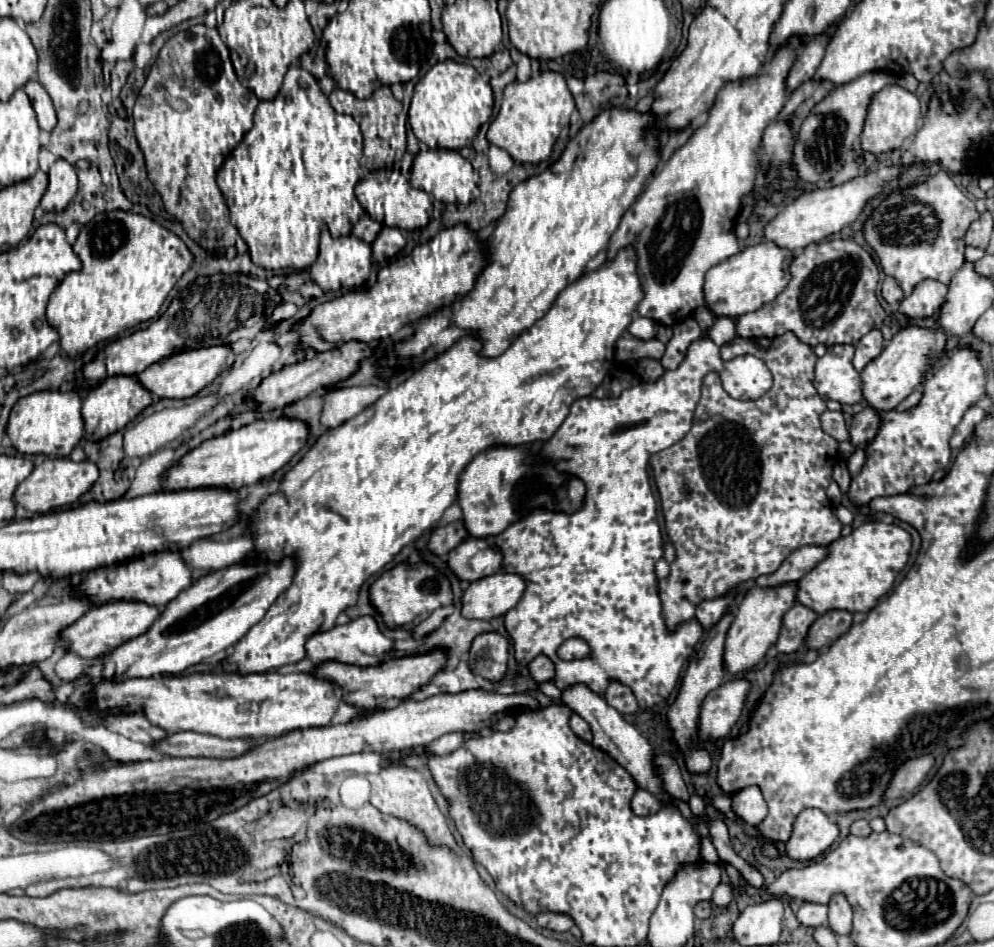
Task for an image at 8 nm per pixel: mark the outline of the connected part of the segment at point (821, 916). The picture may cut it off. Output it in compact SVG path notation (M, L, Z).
M803 903L797 911L797 921L805 927L819 927L827 925L827 905L819 903Z

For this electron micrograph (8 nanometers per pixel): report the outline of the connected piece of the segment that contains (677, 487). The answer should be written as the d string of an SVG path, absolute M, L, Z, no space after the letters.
M793 333L775 337L767 351L757 349L749 339L741 337L721 347L725 361L745 353L765 361L769 371L773 371L773 387L757 401L737 401L725 393L719 373L707 373L687 437L649 459L665 515L665 531L677 551L669 577L657 581L663 619L669 631L693 619L695 607L701 601L715 599L751 577L757 579L759 575L777 571L795 549L805 545L827 547L841 537L843 525L825 495L837 461L837 441L819 423L827 407L813 387L813 367L817 361L813 347L801 343Z

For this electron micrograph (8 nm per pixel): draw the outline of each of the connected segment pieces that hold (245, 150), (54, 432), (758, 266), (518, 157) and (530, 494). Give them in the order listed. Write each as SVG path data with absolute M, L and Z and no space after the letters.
M293 63L285 75L283 87L277 93L275 99L271 101L261 101L257 105L255 111L255 119L253 119L253 129L243 137L243 141L229 153L229 157L223 161L219 173L217 173L217 185L223 191L223 197L229 205L231 211L231 223L237 227L239 235L243 237L243 241L249 245L249 253L251 253L251 261L259 267L265 269L283 269L283 267L295 267L295 269L307 269L315 259L317 259L317 245L319 245L319 231L321 231L321 223L329 223L329 231L333 237L341 237L341 235L349 235L353 225L359 221L359 217L363 215L363 209L353 193L357 181L361 179L361 159L363 153L363 139L361 139L361 131L359 131L359 123L351 117L351 115L337 115L335 109L331 107L327 95L323 95L317 79L305 71L299 63Z
M39 391L23 401L15 403L7 423L7 435L13 447L23 455L47 455L47 457L67 457L83 437L81 419L81 397L75 391Z
M763 241L755 247L747 247L735 257L719 263L705 277L705 305L715 317L741 317L743 313L753 313L765 303L773 301L785 287L789 277L789 263L793 253L777 247L775 243Z
M543 71L529 81L513 81L505 87L499 115L489 125L489 143L505 149L515 161L541 163L553 153L553 145L563 129L563 121L575 111L573 95L565 83L565 77L555 71Z
M493 447L479 453L459 475L457 503L463 509L463 523L471 537L495 537L537 507L573 513L583 505L583 481L555 471L551 461L531 467L523 463L523 457L525 449L521 447Z

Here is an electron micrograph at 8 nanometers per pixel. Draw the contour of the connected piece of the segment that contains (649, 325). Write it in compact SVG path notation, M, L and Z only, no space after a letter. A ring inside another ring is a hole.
M637 317L637 319L631 321L631 325L627 327L627 331L629 331L635 339L641 339L641 341L655 339L657 329L659 329L659 325L657 325L653 319L645 319L645 317Z

